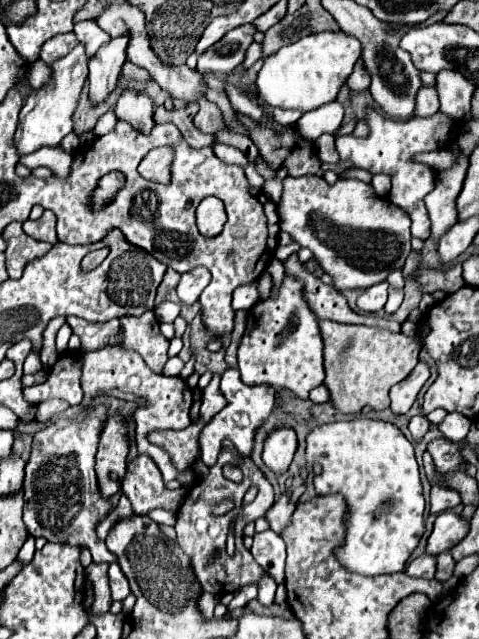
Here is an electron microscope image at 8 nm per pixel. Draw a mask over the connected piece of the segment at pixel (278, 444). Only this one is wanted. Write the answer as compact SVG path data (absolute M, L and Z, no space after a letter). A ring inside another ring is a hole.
M277 426L263 442L263 462L275 472L287 472L297 450L297 436L291 426Z

